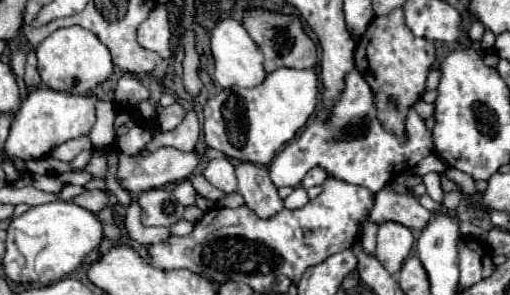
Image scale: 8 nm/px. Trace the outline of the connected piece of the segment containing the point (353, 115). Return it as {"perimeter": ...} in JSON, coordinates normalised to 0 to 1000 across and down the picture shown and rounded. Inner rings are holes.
{"perimeter":[[[690,231],[675,258],[675,305],[667,312],[667,332],[651,353],[651,366],[627,373],[580,475],[561,488],[545,515],[545,529],[537,529],[533,556],[525,563],[529,610],[545,637],[549,631],[580,637],[600,597],[600,583],[608,583],[612,569],[624,563],[643,569],[643,549],[651,542],[647,522],[655,515],[655,603],[678,624],[714,631],[737,658],[780,590],[808,576],[827,536],[851,515],[847,454],[835,441],[831,407],[816,386],[812,366],[804,366],[796,393],[796,427],[816,427],[816,447],[800,454],[796,481],[753,441],[749,414],[741,407],[733,319],[725,292],[710,264],[710,251],[698,231]]]}

